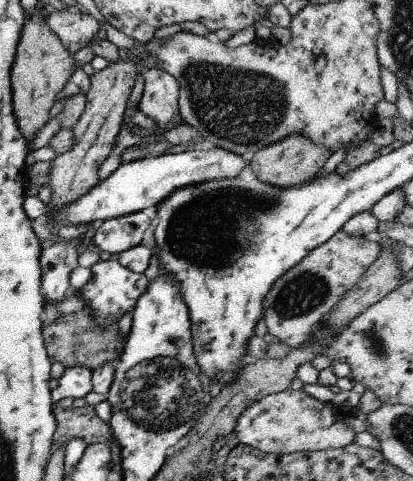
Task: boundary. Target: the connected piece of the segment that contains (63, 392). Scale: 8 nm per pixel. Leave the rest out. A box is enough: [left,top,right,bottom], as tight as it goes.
[50,365,92,402]

